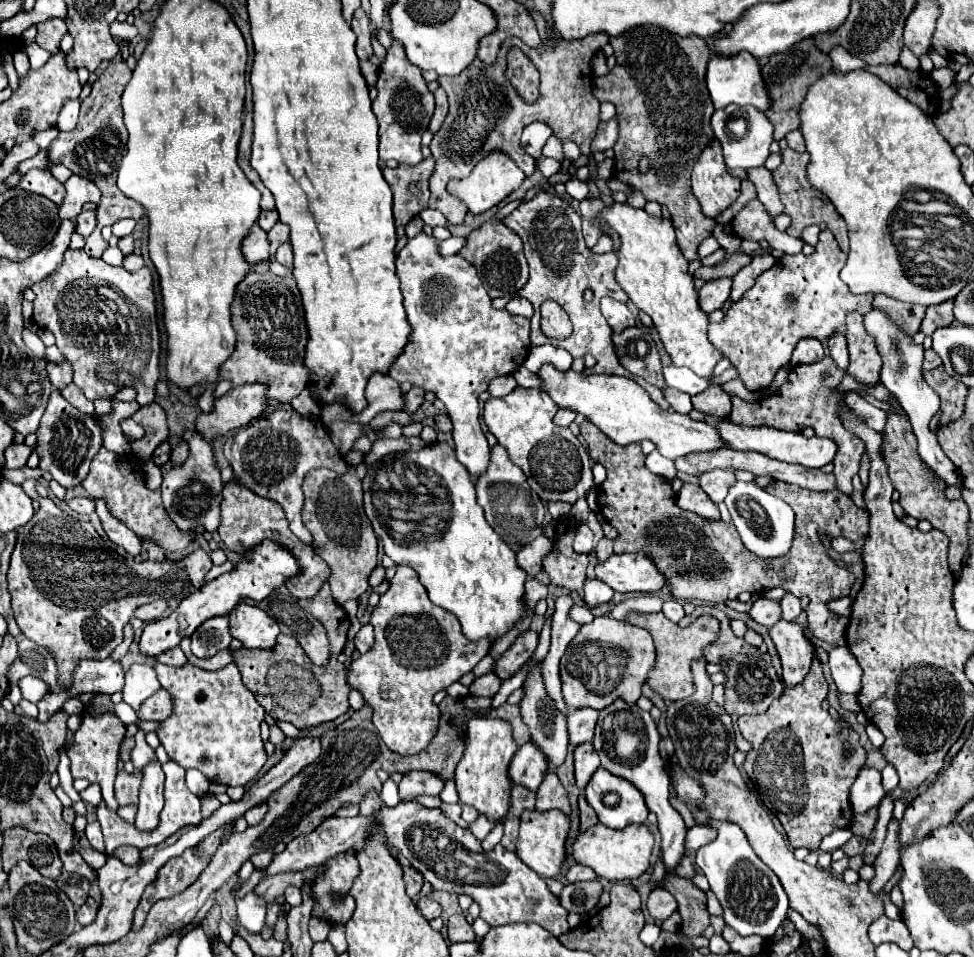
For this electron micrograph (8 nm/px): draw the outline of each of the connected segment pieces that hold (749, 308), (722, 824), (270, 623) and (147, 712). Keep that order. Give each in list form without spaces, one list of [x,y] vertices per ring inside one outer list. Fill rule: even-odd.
[[[824,229],[810,257],[784,255],[764,271],[752,289],[726,311],[722,323],[708,327],[708,339],[740,373],[740,379],[750,391],[762,391],[772,381],[780,367],[790,363],[790,357],[802,337],[828,341],[832,335],[846,335],[846,315],[856,311],[866,315],[872,307],[872,295],[852,295],[848,285],[838,277],[846,263],[834,233]]]
[[[708,819],[704,825],[712,827],[716,837],[696,851],[696,865],[706,875],[710,889],[722,905],[724,923],[742,937],[758,935],[762,939],[770,939],[788,913],[788,897],[778,877],[768,865],[760,861],[760,857],[750,847],[746,833],[736,823]]]
[[[240,603],[232,615],[232,635],[248,649],[274,649],[280,635],[278,623],[258,607]]]
[[[160,689],[156,695],[148,697],[138,709],[138,717],[142,721],[156,721],[156,723],[170,717],[170,713],[172,713],[172,699],[164,689]]]

